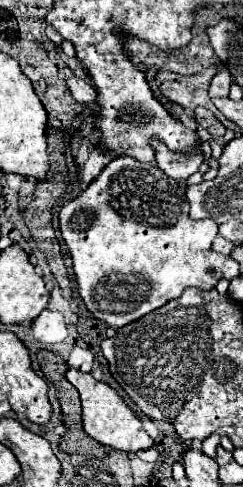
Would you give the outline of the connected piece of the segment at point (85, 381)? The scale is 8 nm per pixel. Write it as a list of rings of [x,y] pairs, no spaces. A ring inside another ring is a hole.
[[[69,368],[65,376],[79,390],[81,406],[83,406],[83,428],[91,438],[95,438],[103,446],[123,450],[123,452],[147,450],[153,446],[151,436],[143,430],[139,418],[135,418],[135,412],[125,404],[125,400],[117,394],[117,390],[113,390],[105,382],[95,380],[91,374],[85,374],[75,368]]]

